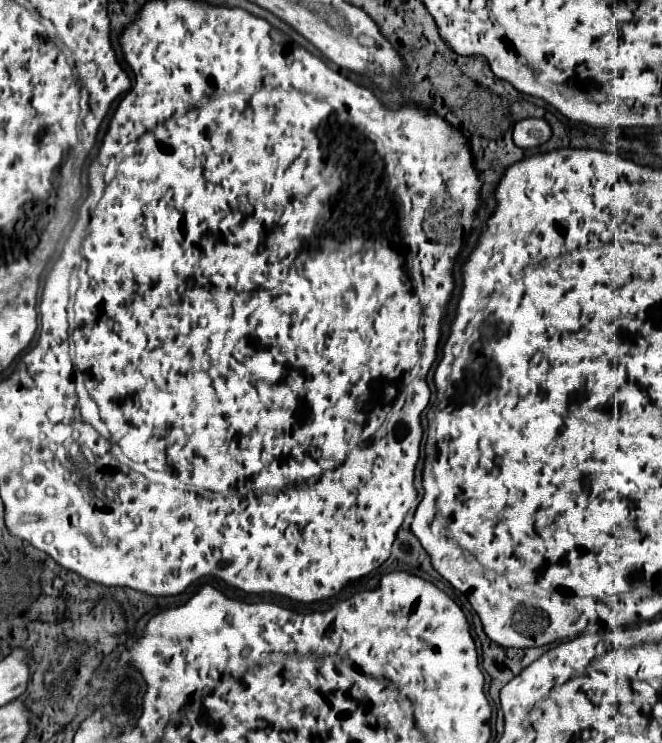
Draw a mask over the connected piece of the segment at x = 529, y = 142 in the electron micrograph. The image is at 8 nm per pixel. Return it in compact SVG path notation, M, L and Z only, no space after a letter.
M523 119L513 129L513 141L521 149L533 149L547 143L551 137L551 127L545 119Z

